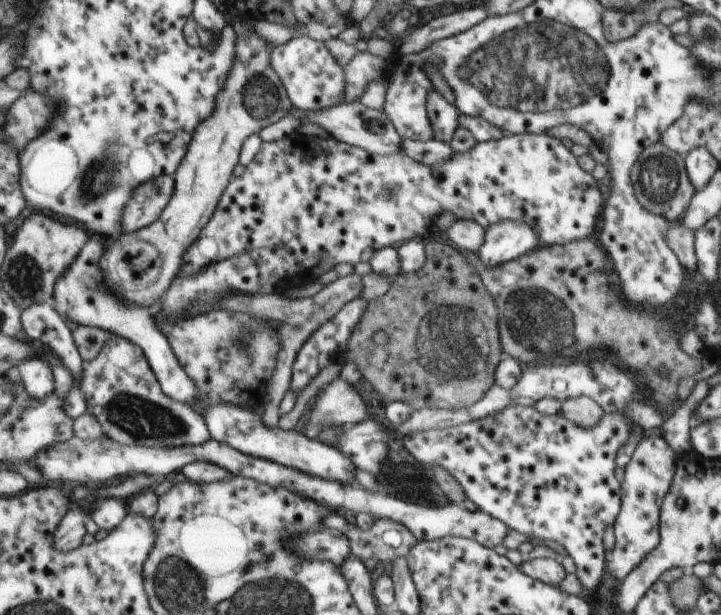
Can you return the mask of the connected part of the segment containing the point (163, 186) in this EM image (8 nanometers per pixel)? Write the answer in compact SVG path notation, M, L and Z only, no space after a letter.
M161 174L153 180L137 185L122 216L122 233L132 233L155 223L172 199L176 179L171 174Z

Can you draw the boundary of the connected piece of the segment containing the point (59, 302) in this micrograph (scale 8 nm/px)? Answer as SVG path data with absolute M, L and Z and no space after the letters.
M101 233L91 236L84 250L58 278L52 304L73 327L85 325L100 328L111 334L131 339L135 345L141 345L164 391L176 401L187 403L192 407L200 397L200 390L181 366L167 333L162 330L158 320L154 317L153 308L126 301L108 287L106 274L100 265L108 248L108 246L103 246L103 242L110 243Z

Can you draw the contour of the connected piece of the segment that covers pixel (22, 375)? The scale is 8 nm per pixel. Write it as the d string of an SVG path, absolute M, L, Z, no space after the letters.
M35 355L27 357L19 363L15 372L17 372L18 378L25 383L25 388L30 395L37 400L45 398L55 388L51 365L41 357Z

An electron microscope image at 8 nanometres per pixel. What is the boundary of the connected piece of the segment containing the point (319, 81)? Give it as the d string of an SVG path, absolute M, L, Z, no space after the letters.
M309 35L291 37L289 42L276 46L272 65L289 91L291 106L296 109L316 111L342 102L345 84L342 66L323 41L313 40Z

